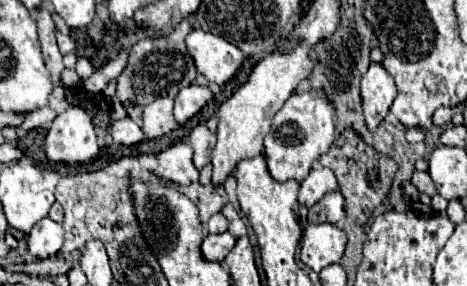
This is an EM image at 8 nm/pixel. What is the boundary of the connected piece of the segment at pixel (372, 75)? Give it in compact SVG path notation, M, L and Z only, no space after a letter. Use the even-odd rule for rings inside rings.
M371 62L367 74L361 78L361 98L363 112L369 128L377 128L377 124L389 112L391 102L397 96L397 86L393 76L383 68L381 62Z

